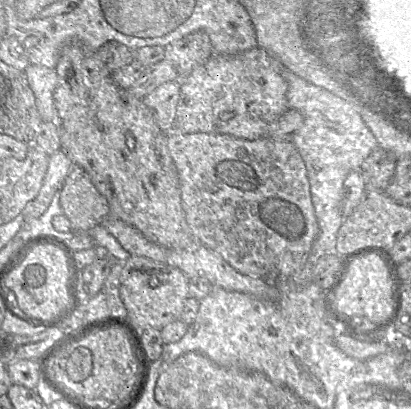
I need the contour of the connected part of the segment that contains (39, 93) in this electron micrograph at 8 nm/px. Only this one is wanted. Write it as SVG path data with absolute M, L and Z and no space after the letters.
M29 65L24 73L34 93L42 121L57 122L57 110L53 100L53 92L57 83L55 69L40 65Z

